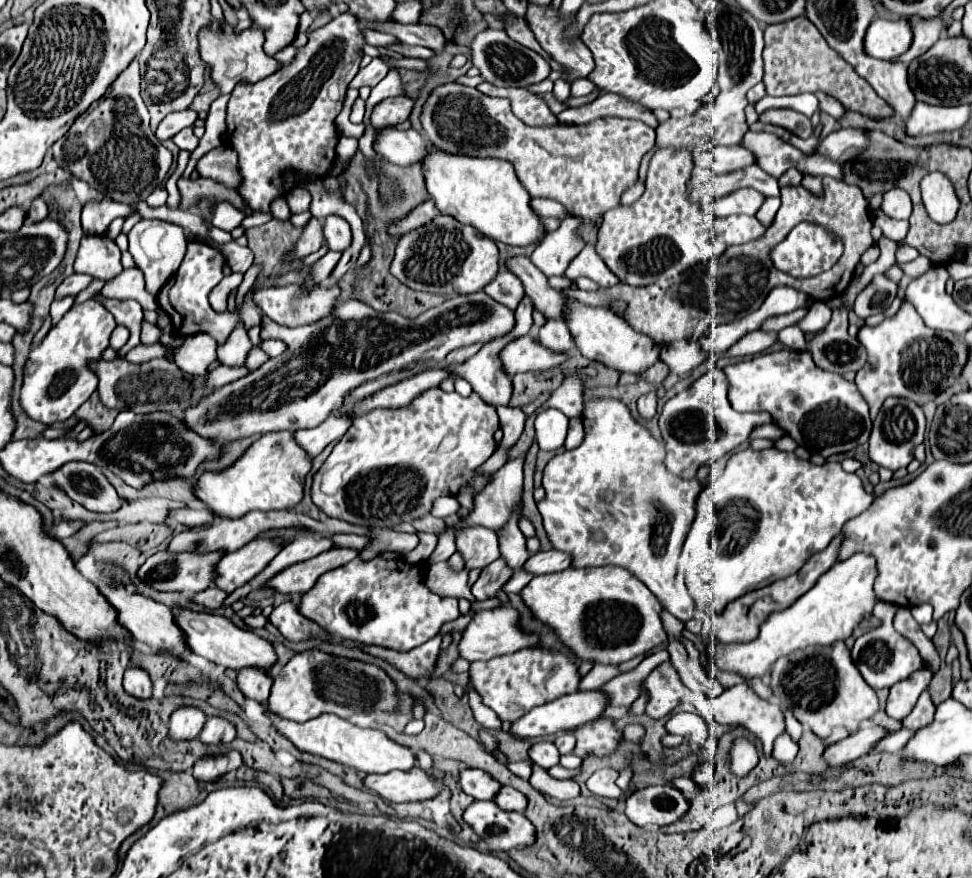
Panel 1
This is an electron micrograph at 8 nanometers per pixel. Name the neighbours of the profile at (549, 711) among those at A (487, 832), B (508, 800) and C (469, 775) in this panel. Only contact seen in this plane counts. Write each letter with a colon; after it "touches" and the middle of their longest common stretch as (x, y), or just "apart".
A: apart
B: apart
C: apart

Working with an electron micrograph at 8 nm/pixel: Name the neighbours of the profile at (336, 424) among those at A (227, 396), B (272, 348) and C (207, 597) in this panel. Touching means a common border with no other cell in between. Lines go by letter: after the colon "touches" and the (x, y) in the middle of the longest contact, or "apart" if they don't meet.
A: touches (315, 425)
B: apart
C: apart

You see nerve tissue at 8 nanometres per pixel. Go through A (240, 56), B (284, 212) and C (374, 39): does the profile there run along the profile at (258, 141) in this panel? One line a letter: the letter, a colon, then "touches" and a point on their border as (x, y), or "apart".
A: touches (255, 81)
B: touches (273, 200)
C: touches (362, 35)

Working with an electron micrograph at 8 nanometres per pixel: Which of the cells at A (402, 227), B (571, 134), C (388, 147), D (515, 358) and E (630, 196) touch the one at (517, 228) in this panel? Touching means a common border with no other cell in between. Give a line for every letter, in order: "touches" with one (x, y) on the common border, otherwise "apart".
A: touches (434, 205)
B: touches (488, 157)
C: touches (426, 155)
D: apart
E: apart

